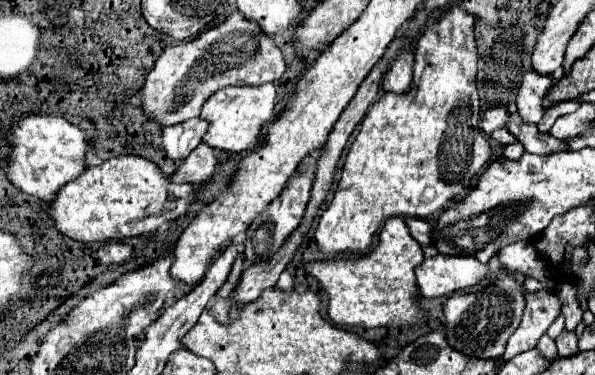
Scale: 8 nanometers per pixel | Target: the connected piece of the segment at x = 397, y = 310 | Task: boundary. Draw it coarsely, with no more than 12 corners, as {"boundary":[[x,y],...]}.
{"boundary":[[403,218],[355,260],[307,264],[335,324],[427,324]]}

